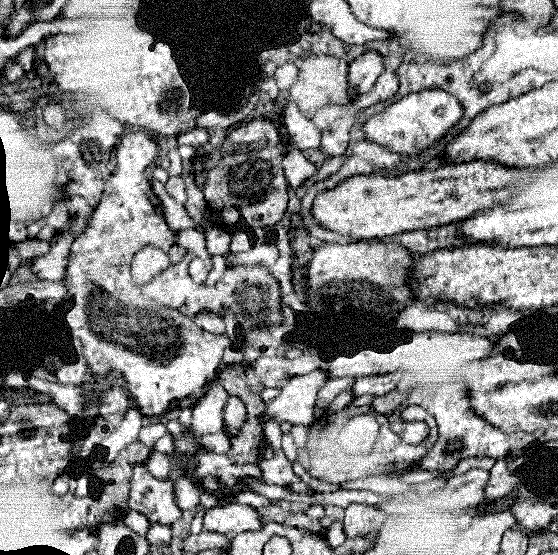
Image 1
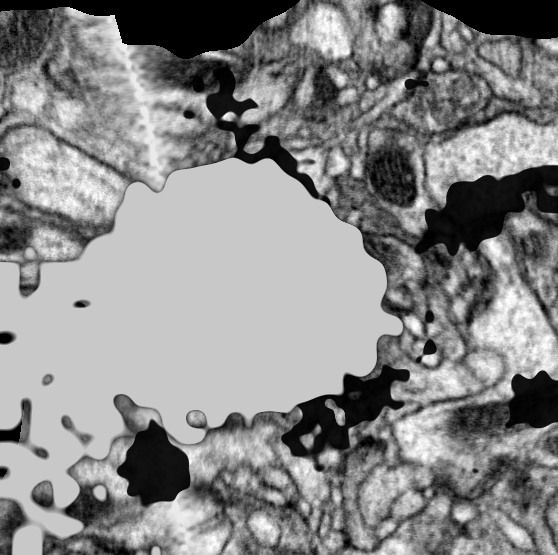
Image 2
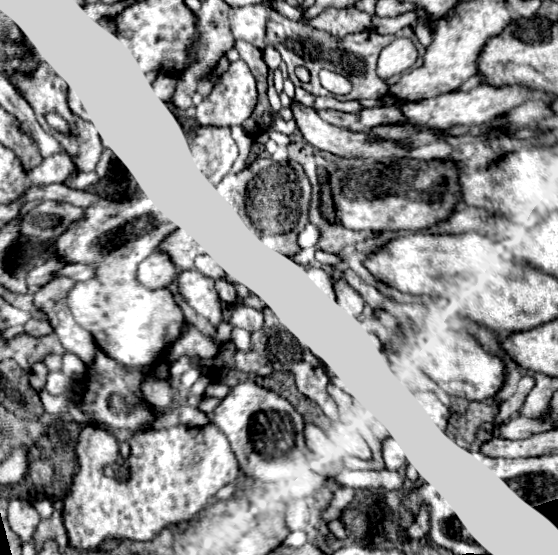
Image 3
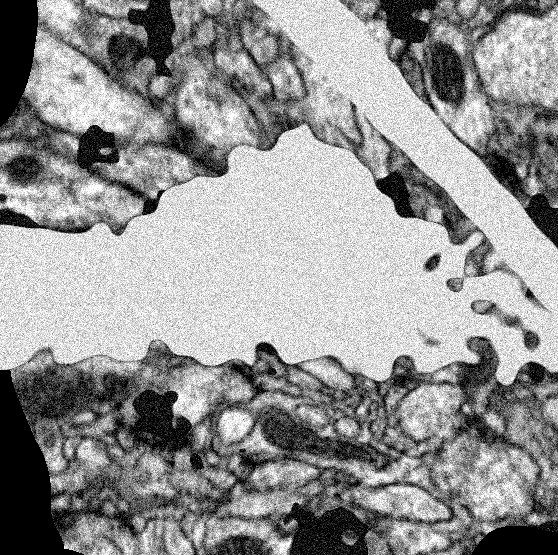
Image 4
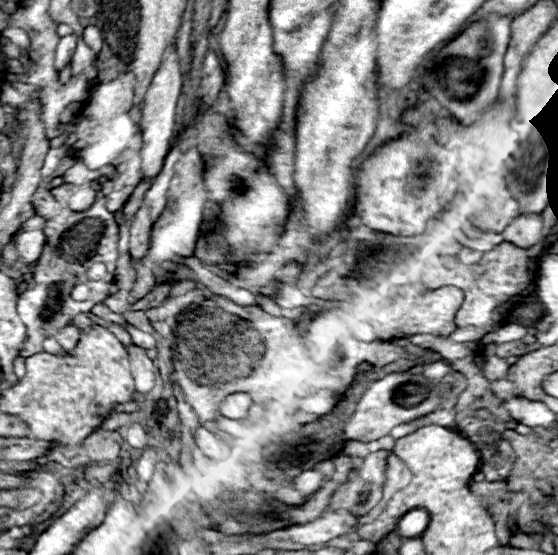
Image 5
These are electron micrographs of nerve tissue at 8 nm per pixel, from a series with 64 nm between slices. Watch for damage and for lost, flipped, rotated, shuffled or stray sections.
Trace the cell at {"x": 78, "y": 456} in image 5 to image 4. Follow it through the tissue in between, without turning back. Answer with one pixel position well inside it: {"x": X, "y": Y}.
{"x": 521, "y": 429}

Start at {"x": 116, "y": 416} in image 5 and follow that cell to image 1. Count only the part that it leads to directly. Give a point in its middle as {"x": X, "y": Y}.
{"x": 151, "y": 435}

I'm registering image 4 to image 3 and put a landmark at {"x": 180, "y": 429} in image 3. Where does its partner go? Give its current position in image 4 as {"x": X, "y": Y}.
{"x": 522, "y": 110}

